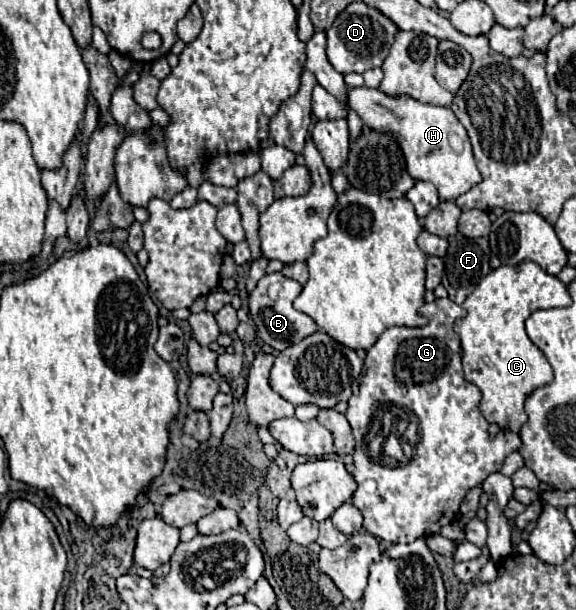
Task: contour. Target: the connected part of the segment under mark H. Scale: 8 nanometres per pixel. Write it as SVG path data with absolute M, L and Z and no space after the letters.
M349 88L347 104L361 120L373 130L393 132L407 160L407 170L415 180L427 180L437 186L439 200L455 200L481 182L481 174L475 166L469 136L461 122L449 108L413 102L411 98L389 98L375 88Z

